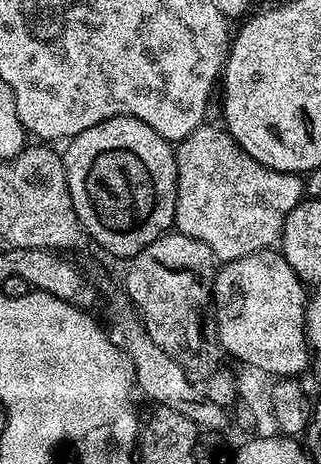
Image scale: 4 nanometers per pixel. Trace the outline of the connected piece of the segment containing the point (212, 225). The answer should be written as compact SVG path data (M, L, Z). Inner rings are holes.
M200 126L197 130L193 130L193 134L189 134L185 139L178 141L177 147L174 149L175 165L177 166L177 194L175 195L175 222L174 227L178 231L184 232L189 238L195 238L201 242L211 245L211 253L220 261L226 262L236 260L237 258L245 258L254 252L262 252L270 249L271 244L280 239L283 235L283 227L285 226L285 218L291 213L297 205L302 204L305 199L305 180L302 175L294 172L275 172L271 168L265 168L258 164L256 160L249 154L245 154L239 149L239 145L231 136L227 135L222 127L207 128L208 126Z

